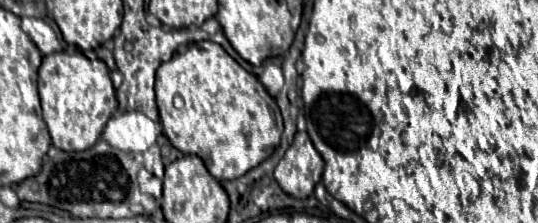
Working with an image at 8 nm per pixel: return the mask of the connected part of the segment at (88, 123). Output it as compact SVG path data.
M55 52L43 58L39 68L39 96L51 142L65 152L93 146L111 114L117 110L109 68L100 59L89 60L81 52Z

